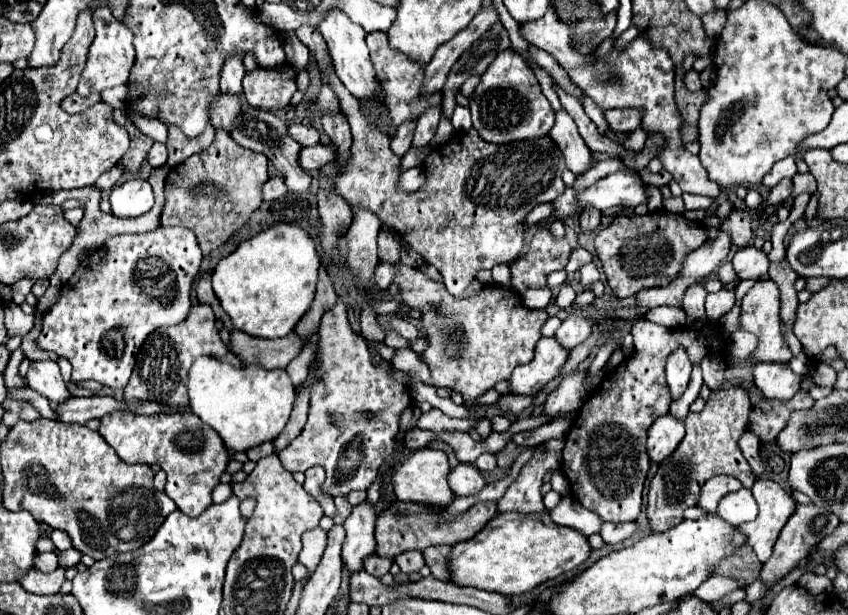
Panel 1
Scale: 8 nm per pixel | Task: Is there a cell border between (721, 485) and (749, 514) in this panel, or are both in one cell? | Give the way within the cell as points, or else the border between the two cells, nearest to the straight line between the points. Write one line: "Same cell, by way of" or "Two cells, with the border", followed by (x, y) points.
Two cells, with the border (715, 512), (720, 500), (724, 496), (736, 492), (736, 490), (740, 490), (743, 487)

